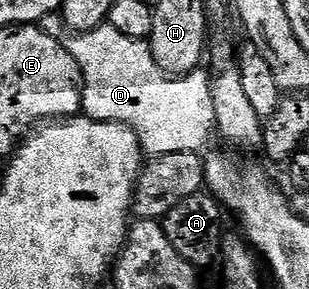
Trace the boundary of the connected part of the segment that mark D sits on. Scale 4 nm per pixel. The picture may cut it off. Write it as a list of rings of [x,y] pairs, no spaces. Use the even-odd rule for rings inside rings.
[[[106,23],[84,33],[71,33],[65,44],[69,55],[77,59],[83,73],[82,112],[95,121],[116,121],[137,135],[139,147],[148,158],[173,155],[177,151],[199,153],[202,145],[216,132],[211,77],[206,72],[186,73],[183,77],[168,77],[157,67],[147,41],[134,41],[121,35],[117,27]]]

